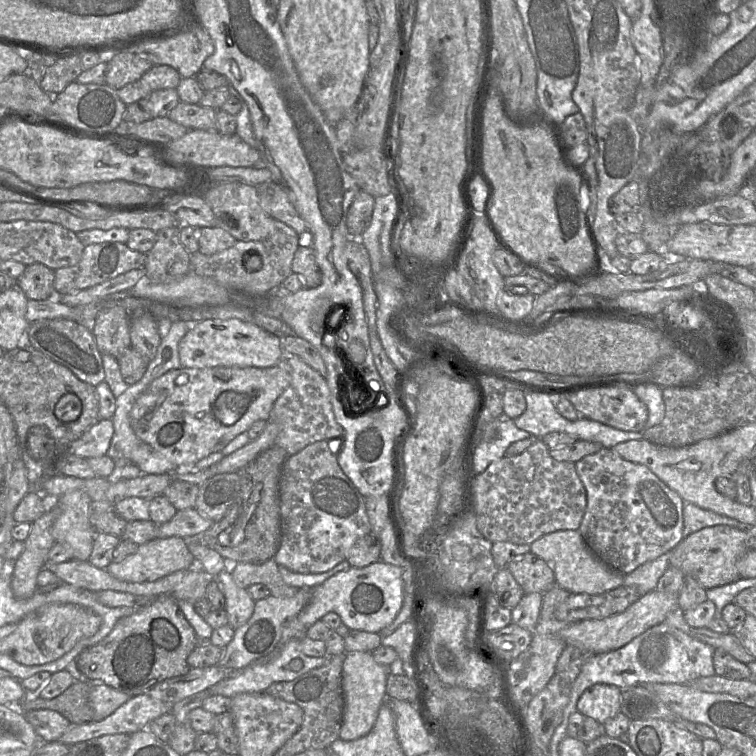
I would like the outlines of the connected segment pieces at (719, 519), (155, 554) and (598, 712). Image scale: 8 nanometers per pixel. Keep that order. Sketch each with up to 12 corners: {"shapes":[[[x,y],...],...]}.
{"shapes":[[[684,503],[685,537],[703,528],[745,526],[736,519]],[[155,538],[106,570],[126,582],[195,567],[187,541]],[[587,688],[577,710],[604,724],[620,712],[622,689]]]}

